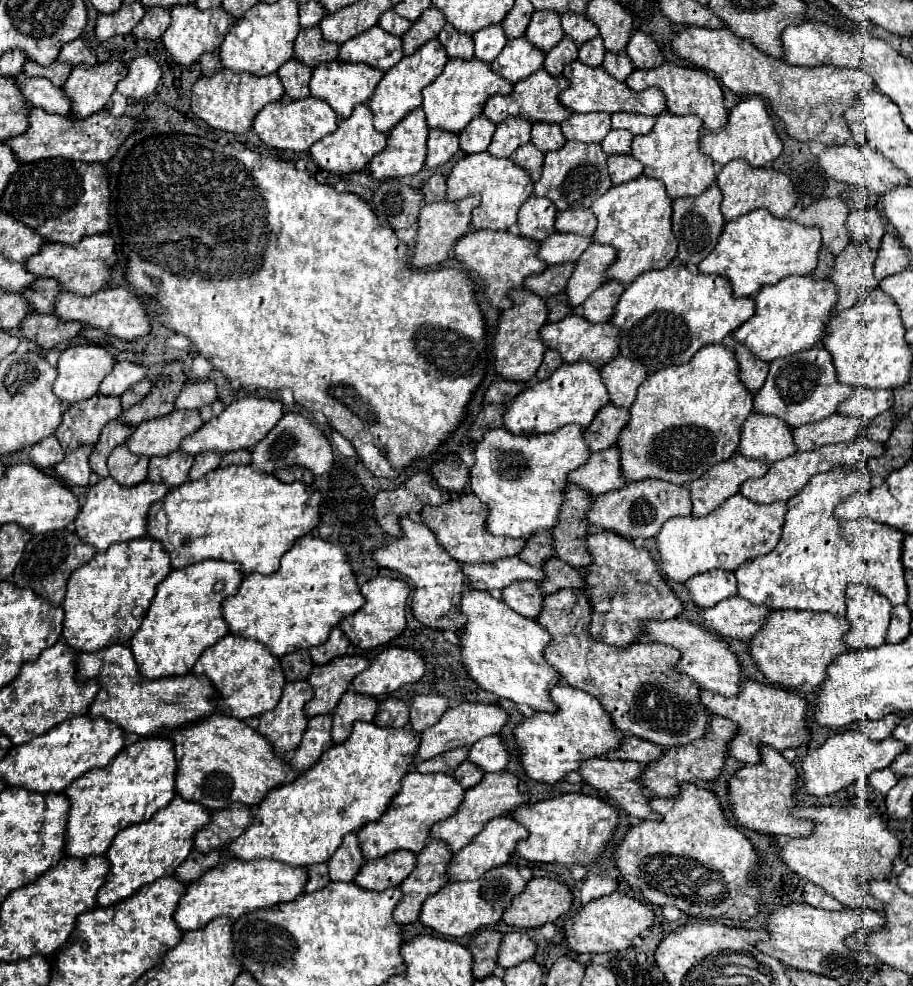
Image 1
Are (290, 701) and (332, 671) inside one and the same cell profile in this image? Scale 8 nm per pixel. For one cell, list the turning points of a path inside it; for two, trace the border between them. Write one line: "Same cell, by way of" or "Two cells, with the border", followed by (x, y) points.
Two cells, with the border (307, 680), (310, 682), (310, 685), (313, 689), (312, 698), (310, 699), (310, 701), (307, 702), (307, 705), (305, 706), (305, 714), (309, 720)

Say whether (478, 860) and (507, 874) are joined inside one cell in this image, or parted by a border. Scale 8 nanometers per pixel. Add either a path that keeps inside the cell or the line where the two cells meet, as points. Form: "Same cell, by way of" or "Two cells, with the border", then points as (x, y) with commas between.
Two cells, with the border (447, 880), (457, 882), (473, 881), (474, 879), (479, 879), (484, 873), (487, 873), (494, 867), (509, 864)

